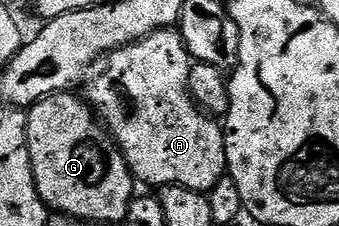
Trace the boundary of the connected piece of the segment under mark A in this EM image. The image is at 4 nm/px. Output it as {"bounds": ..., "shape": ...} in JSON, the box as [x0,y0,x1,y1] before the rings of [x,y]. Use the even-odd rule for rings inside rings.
{"bounds":[87,30,227,194],"shape":[[[173,30],[155,31],[139,42],[110,52],[104,64],[105,69],[88,81],[87,103],[95,110],[106,133],[121,151],[134,181],[190,188],[193,192],[208,194],[227,172],[225,133],[214,117],[193,103],[193,97],[189,94],[191,57],[180,35]]]}

